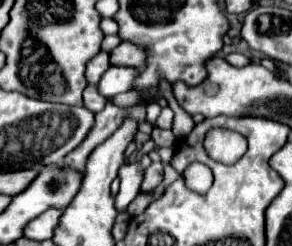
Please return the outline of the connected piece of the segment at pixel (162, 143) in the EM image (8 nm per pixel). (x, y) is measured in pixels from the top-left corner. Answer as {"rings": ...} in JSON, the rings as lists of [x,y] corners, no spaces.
{"rings":[[[156,125],[152,131],[152,139],[156,147],[175,147],[177,139],[171,130],[163,130]]]}

